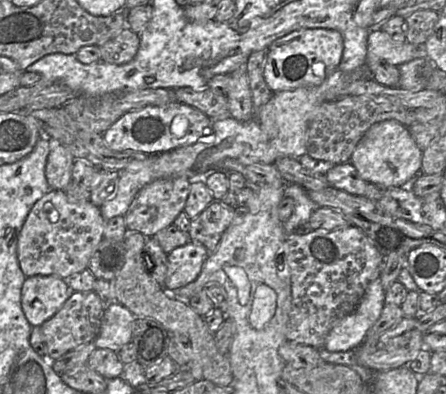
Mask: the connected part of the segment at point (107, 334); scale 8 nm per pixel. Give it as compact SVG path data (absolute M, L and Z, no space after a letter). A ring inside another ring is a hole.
M106 304L99 333L94 339L95 347L118 352L131 341L134 321L135 316L122 304Z

